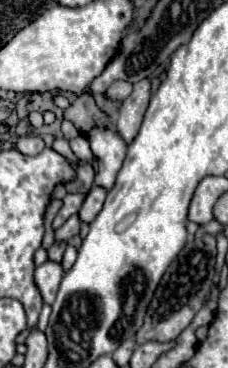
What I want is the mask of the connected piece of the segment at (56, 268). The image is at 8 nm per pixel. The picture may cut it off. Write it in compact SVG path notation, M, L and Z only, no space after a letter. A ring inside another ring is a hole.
M47 260L39 268L35 268L33 280L35 280L35 286L39 288L41 298L43 298L45 304L51 304L55 300L57 286L61 284L61 278L63 278L63 268L57 262L49 262Z

